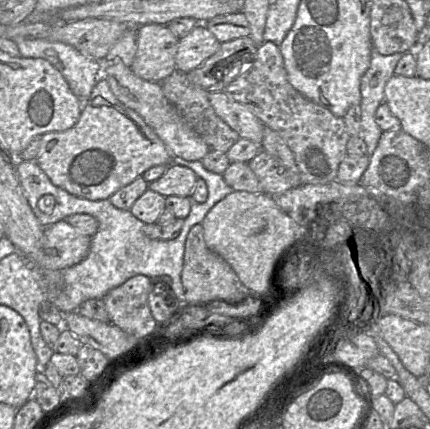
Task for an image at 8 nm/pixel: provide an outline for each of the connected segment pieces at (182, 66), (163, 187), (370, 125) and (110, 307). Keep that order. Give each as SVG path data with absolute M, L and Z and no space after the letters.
M204 23L197 24L186 36L179 38L175 56L177 71L188 73L201 66L220 46L221 43Z
M169 165L167 171L159 179L149 183L149 189L164 197L191 197L198 176L188 167Z
M372 49L370 65L360 82L362 139L367 146L367 155L375 151L383 131L375 121L375 113L384 101L385 85L395 75L395 67L404 53L381 55Z
M136 275L109 291L103 298L109 323L137 339L154 332L158 323L148 304L151 282L148 276Z

